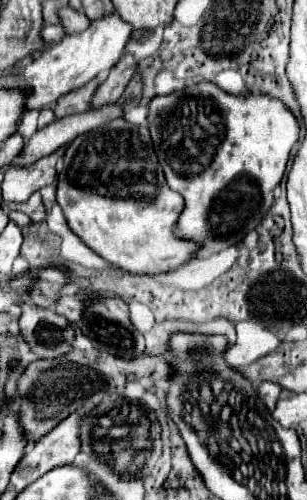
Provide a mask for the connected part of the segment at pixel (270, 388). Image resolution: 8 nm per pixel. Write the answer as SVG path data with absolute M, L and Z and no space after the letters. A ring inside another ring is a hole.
M263 382L257 390L259 390L259 396L263 398L263 402L267 404L267 408L273 410L275 404L277 404L277 398L281 394L281 386L279 384L273 384L273 382Z

